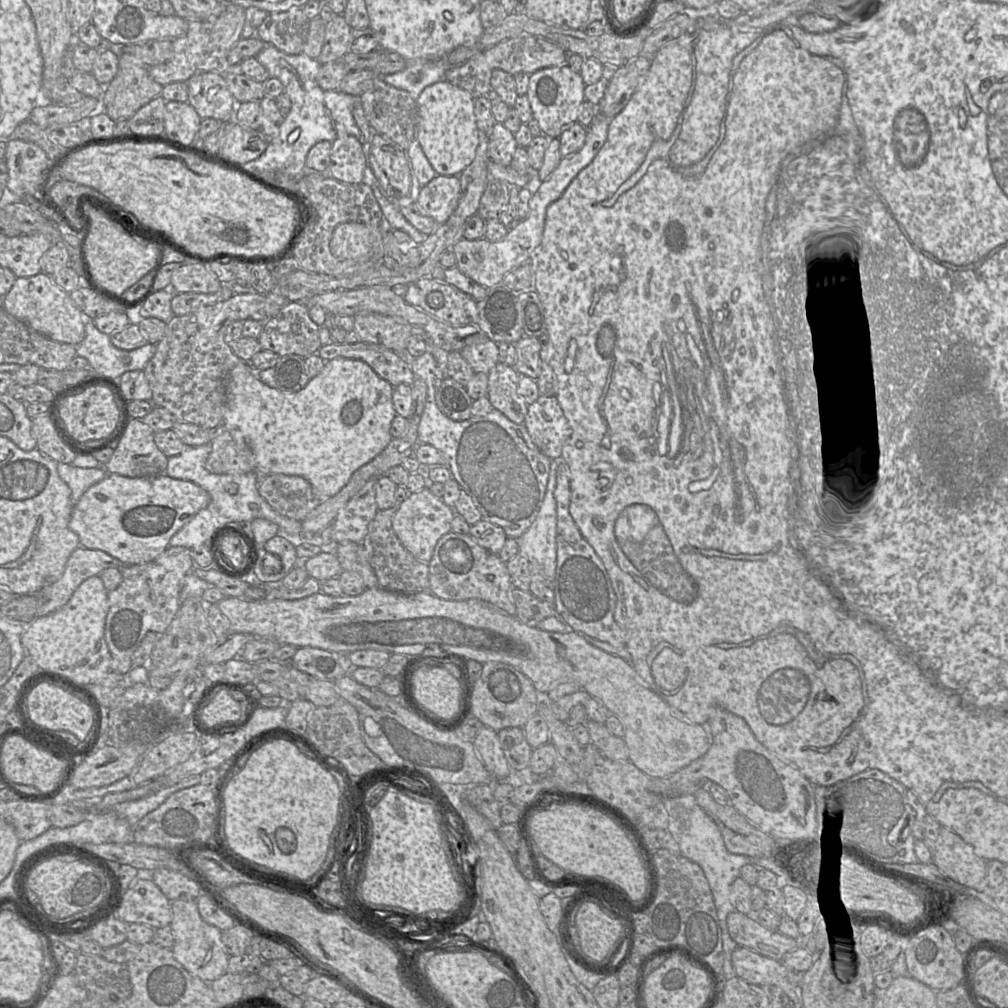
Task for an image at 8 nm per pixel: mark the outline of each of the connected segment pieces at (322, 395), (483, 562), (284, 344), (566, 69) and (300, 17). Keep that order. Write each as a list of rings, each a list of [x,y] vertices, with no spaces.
[[[338,357],[327,361],[321,372],[317,376],[311,378],[305,387],[291,393],[285,393],[264,384],[256,376],[255,369],[253,369],[248,362],[240,361],[230,370],[228,375],[226,404],[222,426],[228,430],[239,430],[247,439],[255,457],[254,472],[260,476],[269,474],[301,476],[309,481],[318,501],[323,502],[338,493],[347,484],[351,475],[357,469],[371,461],[384,450],[393,439],[390,434],[390,427],[394,417],[397,415],[392,403],[393,390],[394,387],[389,382],[382,379],[366,362],[357,359]]]
[[[450,531],[443,535],[435,545],[428,567],[429,591],[437,597],[456,601],[480,599],[511,616],[515,615],[514,586],[506,562],[476,543],[469,534]]]
[[[288,302],[277,315],[264,322],[257,341],[261,350],[272,351],[280,356],[298,355],[305,358],[317,353],[322,346],[319,329],[320,326],[310,318],[308,306],[304,302]]]
[[[568,65],[544,68],[531,74],[526,96],[533,119],[537,121],[543,135],[558,138],[566,127],[577,122],[581,105],[586,101],[585,86],[581,74],[573,71]]]
[[[292,7],[286,12],[268,14],[256,28],[255,36],[284,53],[297,55],[303,51],[309,21],[302,7]]]

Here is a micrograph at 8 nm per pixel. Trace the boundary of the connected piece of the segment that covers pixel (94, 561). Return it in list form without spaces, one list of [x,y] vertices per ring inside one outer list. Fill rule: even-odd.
[[[79,546],[70,555],[61,577],[37,593],[40,595],[40,607],[36,618],[52,614],[63,607],[89,577],[97,576],[107,568],[121,570],[123,566],[123,562],[102,550]]]

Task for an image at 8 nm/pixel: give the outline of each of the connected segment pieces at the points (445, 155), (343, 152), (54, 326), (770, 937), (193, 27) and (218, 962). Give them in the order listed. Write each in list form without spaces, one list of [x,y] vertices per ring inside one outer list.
[[[447,80],[427,86],[416,99],[416,140],[438,175],[461,174],[475,159],[480,143],[474,97]]]
[[[343,136],[332,142],[330,164],[326,172],[331,177],[347,184],[359,184],[364,180],[367,166],[368,160],[359,139]]]
[[[44,272],[30,277],[17,277],[3,297],[3,310],[60,343],[78,345],[85,337],[85,315],[71,299],[70,293],[60,288]]]
[[[733,911],[727,917],[730,936],[739,947],[746,947],[763,956],[782,960],[790,951],[798,948],[798,940],[771,931],[753,918],[753,914],[742,914]]]
[[[228,5],[226,10],[215,18],[189,21],[187,33],[172,42],[171,57],[148,68],[150,77],[165,86],[174,82],[186,82],[197,73],[215,72],[222,75],[230,66],[227,59],[230,50],[242,38],[246,23],[245,11],[241,7]]]
[[[174,900],[171,903],[172,920],[170,923],[174,935],[172,948],[175,959],[193,976],[211,983],[227,973],[229,956],[223,949],[222,931],[206,923],[200,916],[196,900]]]

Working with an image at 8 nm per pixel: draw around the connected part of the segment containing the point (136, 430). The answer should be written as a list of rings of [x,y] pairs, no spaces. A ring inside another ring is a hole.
[[[131,418],[110,460],[102,466],[108,474],[131,478],[164,474],[169,458],[155,444],[154,434],[141,419]]]

